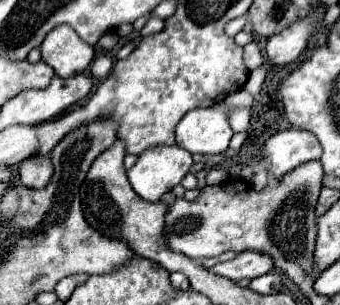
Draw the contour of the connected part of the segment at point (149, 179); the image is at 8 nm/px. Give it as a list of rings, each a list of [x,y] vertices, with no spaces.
[[[155,146],[145,150],[137,164],[127,172],[133,190],[147,202],[159,202],[163,194],[171,192],[173,186],[191,168],[191,154],[179,146]]]

